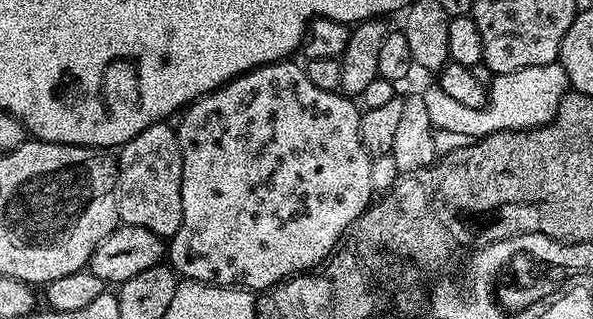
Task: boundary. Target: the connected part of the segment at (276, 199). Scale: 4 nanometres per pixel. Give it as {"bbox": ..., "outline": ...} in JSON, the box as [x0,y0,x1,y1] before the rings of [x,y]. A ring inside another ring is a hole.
{"bbox":[167,58,374,294],"outline":[[[286,58],[276,64],[265,64],[262,68],[245,72],[223,87],[194,100],[184,109],[180,117],[181,124],[176,125],[183,158],[183,222],[167,244],[167,260],[178,277],[194,284],[214,284],[217,288],[244,288],[260,294],[267,288],[277,287],[290,276],[299,276],[302,272],[320,268],[333,255],[355,218],[359,218],[374,199],[374,161],[363,146],[360,134],[362,109],[340,91],[319,90],[319,86],[315,86],[315,82],[311,82],[311,78],[305,73],[304,67],[300,63],[292,64],[293,62]]]}

